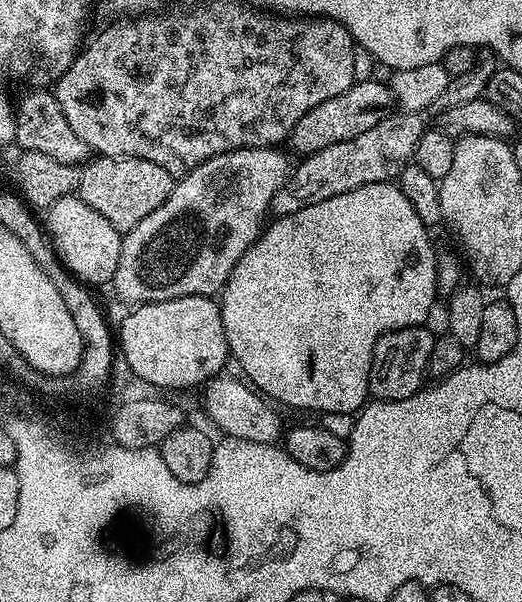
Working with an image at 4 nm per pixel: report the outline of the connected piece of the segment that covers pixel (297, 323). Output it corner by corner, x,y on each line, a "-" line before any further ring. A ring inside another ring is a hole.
393,181
364,184
319,202
308,202
290,215
275,217
258,235
248,252
244,252
220,294
224,326
250,326
250,366
266,366
266,387
261,393
267,399
275,403
283,402
294,410
319,410
322,414
353,415
367,405
370,394
370,365
376,340
389,330
423,325
434,306
438,271
430,234
431,231
422,223
420,216
416,216
416,208
408,204
408,196
404,196
404,192

